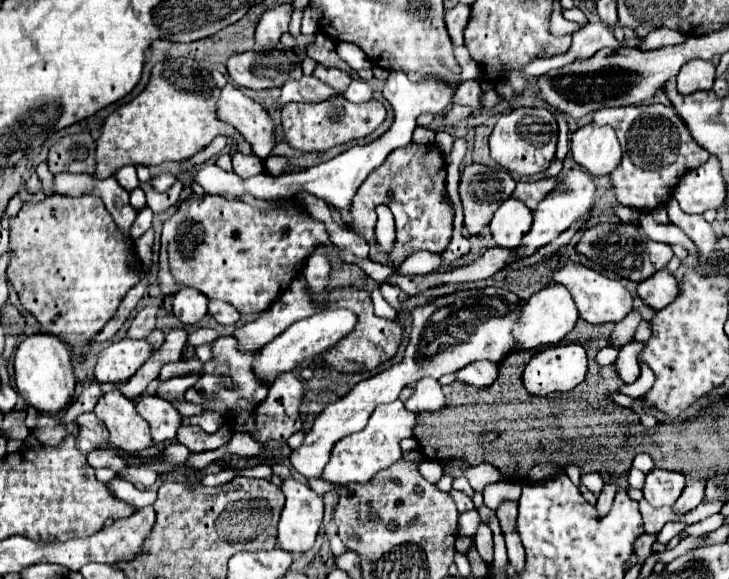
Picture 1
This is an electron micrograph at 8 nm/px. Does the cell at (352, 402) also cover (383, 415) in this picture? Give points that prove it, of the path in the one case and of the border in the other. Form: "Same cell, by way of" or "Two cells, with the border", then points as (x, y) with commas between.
Two cells, with the border (322, 476), (327, 463), (330, 461), (332, 446), (335, 446), (337, 441), (347, 437), (347, 435), (363, 431), (377, 405), (390, 403), (399, 398)

